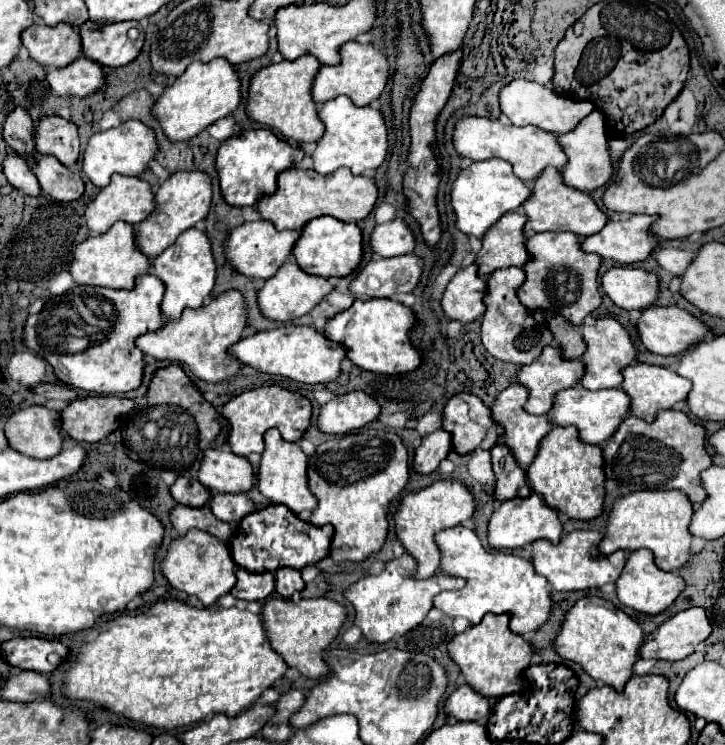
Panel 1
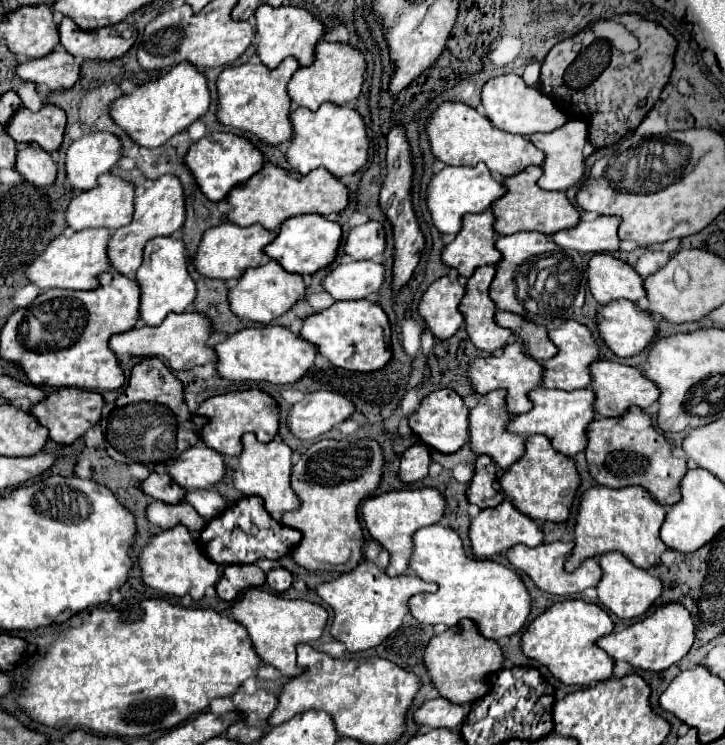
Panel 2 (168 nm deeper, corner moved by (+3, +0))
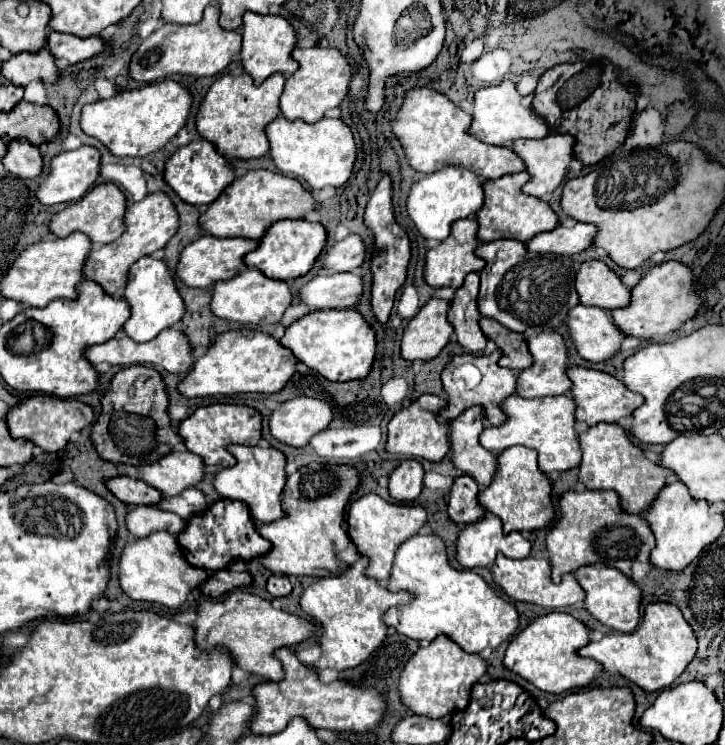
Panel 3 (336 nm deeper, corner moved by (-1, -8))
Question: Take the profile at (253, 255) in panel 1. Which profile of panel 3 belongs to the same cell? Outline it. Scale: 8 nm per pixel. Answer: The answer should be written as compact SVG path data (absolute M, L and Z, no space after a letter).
M203 234L199 240L191 242L183 250L181 260L177 264L177 274L191 288L211 288L217 282L235 278L239 274L239 270L245 266L245 262L243 262L245 254L255 250L257 246L259 246L259 242L249 240L249 238L215 238L215 236Z

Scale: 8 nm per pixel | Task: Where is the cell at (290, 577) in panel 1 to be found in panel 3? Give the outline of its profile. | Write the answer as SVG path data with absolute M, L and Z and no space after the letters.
M273 574L269 580L267 580L267 590L271 596L279 598L279 596L287 596L291 594L291 582L287 576L281 576L281 574Z

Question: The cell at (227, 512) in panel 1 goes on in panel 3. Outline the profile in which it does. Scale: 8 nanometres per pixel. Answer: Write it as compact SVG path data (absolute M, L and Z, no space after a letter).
M187 488L183 494L179 496L173 496L173 498L165 498L157 504L159 508L163 510L169 510L169 512L175 512L179 514L181 518L189 520L189 516L195 516L199 514L201 510L209 508L209 502L205 498L205 494L197 488Z

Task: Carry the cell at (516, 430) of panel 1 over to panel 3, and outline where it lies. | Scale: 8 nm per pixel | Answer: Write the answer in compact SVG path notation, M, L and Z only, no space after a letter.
M469 408L451 426L451 458L455 468L473 476L479 486L489 486L497 474L497 452L481 446L479 436L485 428L485 408Z

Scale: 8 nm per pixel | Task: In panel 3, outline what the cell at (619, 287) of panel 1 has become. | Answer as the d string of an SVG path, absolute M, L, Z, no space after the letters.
M589 260L581 264L575 278L575 288L581 304L585 306L617 310L629 304L631 286L623 284L621 278L601 260Z

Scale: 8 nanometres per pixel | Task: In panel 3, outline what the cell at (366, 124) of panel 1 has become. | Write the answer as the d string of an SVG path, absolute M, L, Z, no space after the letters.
M277 116L267 128L267 136L275 166L283 174L305 180L313 190L325 186L343 186L353 174L357 146L351 128L343 120L323 118L315 124L307 124L303 120L285 120L283 116Z

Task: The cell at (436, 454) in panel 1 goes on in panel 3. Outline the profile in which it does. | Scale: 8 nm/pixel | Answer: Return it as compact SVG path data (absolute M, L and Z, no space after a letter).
M417 460L401 462L389 480L389 494L397 502L411 502L423 490L423 466Z

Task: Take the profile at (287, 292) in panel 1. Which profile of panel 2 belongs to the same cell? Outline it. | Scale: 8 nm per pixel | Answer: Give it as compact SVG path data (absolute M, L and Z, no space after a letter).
M267 262L257 268L247 268L245 274L237 280L237 284L229 290L229 308L241 320L253 320L261 324L269 324L273 318L285 314L301 296L305 294L303 278L291 272L285 272L277 262Z

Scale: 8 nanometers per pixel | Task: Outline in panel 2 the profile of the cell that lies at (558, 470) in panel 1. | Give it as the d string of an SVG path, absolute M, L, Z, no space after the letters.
M527 436L525 438L525 454L505 472L499 474L501 492L511 500L517 510L533 520L551 520L563 522L567 520L575 492L579 488L579 474L575 462L571 458L563 458L553 452L553 446L545 436Z

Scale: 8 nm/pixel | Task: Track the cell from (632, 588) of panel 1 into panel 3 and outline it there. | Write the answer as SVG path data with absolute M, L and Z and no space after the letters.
M593 564L593 566L579 568L575 572L575 578L587 592L587 598L585 598L587 610L597 620L601 620L603 624L607 624L617 632L633 632L639 626L639 620L641 620L639 608L641 608L643 594L641 594L641 588L623 572L617 572L617 568L609 568L605 564Z

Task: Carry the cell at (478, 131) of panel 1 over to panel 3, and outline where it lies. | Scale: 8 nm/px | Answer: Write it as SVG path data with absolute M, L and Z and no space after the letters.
M417 88L407 94L397 114L397 120L393 122L393 132L403 144L409 164L417 172L429 174L441 170L443 166L459 166L459 168L469 168L471 172L487 180L495 180L505 174L525 172L525 162L511 148L491 146L477 140L469 132L471 122L473 118L465 114L459 106L455 106L447 96L429 88Z

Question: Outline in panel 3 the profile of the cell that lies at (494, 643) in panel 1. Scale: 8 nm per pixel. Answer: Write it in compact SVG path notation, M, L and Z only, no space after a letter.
M437 636L429 646L419 648L405 666L399 692L401 700L415 714L429 718L447 718L469 706L473 684L487 674L487 662L479 654L467 654L459 644L453 644L447 636Z

